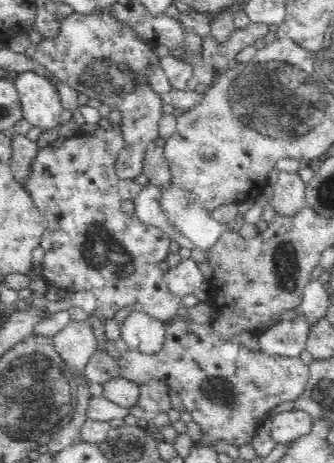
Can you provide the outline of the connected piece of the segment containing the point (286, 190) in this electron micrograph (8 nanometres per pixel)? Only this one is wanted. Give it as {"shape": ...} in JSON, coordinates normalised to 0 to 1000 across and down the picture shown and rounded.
{"shape":[[[838,369],[808,436],[835,464],[877,464],[916,445],[916,400],[883,371]]]}

